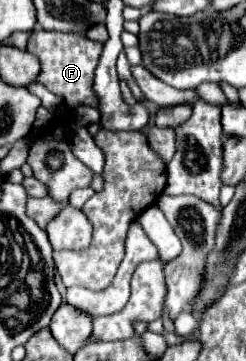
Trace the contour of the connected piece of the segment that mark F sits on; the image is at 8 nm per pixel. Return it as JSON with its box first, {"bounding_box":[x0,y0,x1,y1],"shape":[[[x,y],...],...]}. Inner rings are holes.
{"bounding_box":[28,29,102,109],"shape":[[[36,29],[30,37],[28,51],[40,59],[40,75],[36,77],[36,83],[44,85],[48,91],[62,97],[64,105],[70,109],[76,109],[80,105],[96,109],[96,93],[92,91],[92,79],[96,63],[100,59],[102,43],[92,41],[80,33],[58,33]]]}

